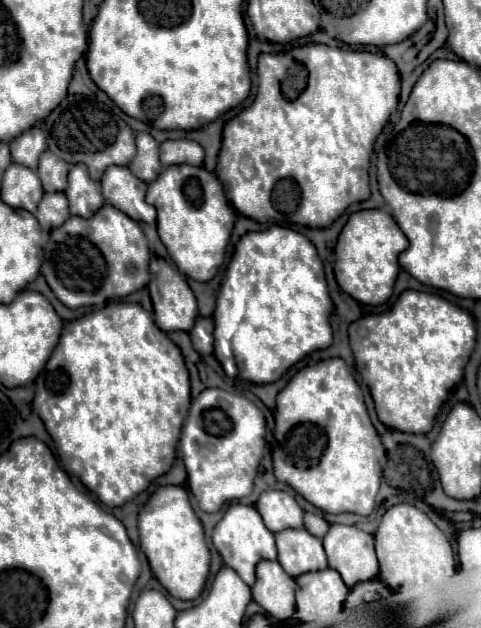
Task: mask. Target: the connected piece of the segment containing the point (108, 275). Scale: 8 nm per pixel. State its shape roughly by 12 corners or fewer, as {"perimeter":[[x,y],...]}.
{"perimeter":[[105,204],[51,232],[41,274],[67,308],[147,286],[139,222]]}

